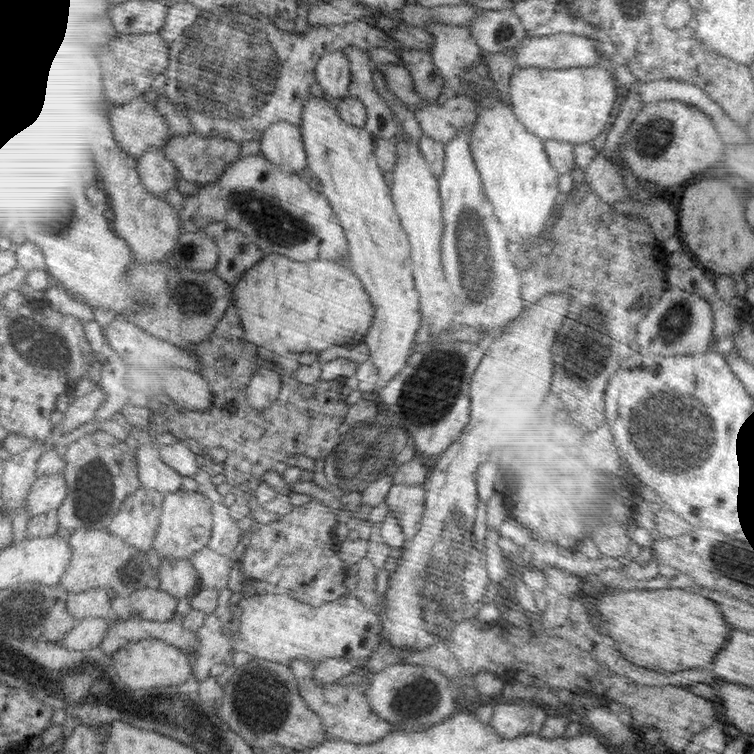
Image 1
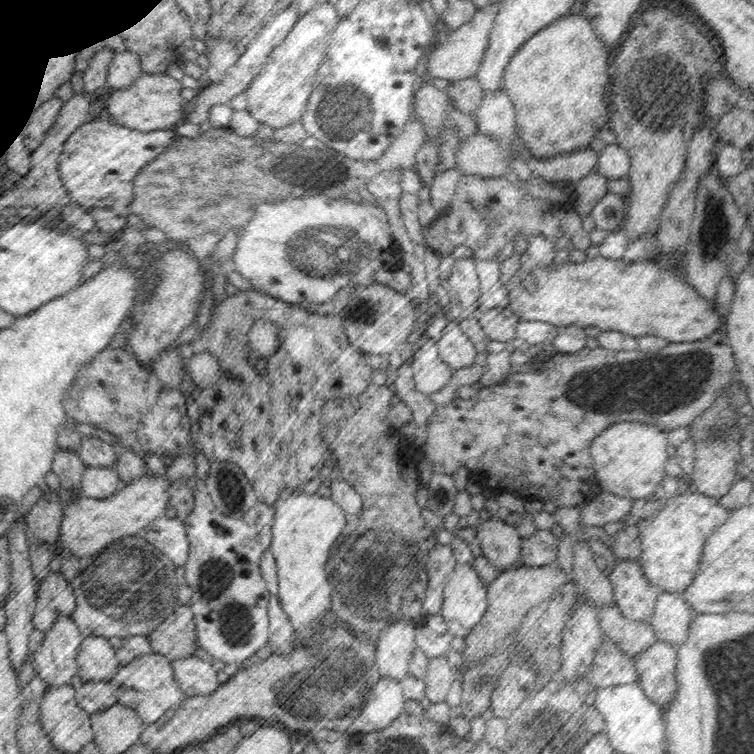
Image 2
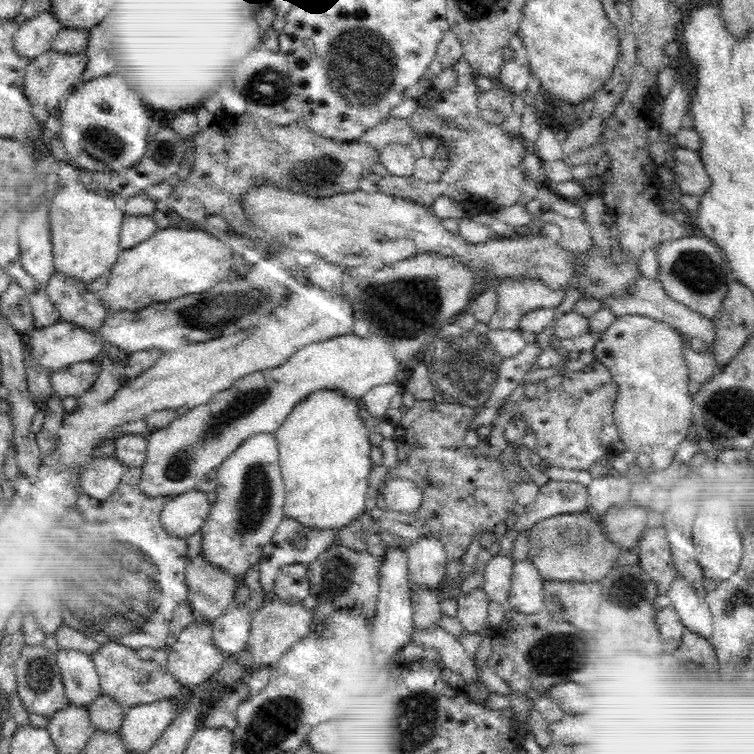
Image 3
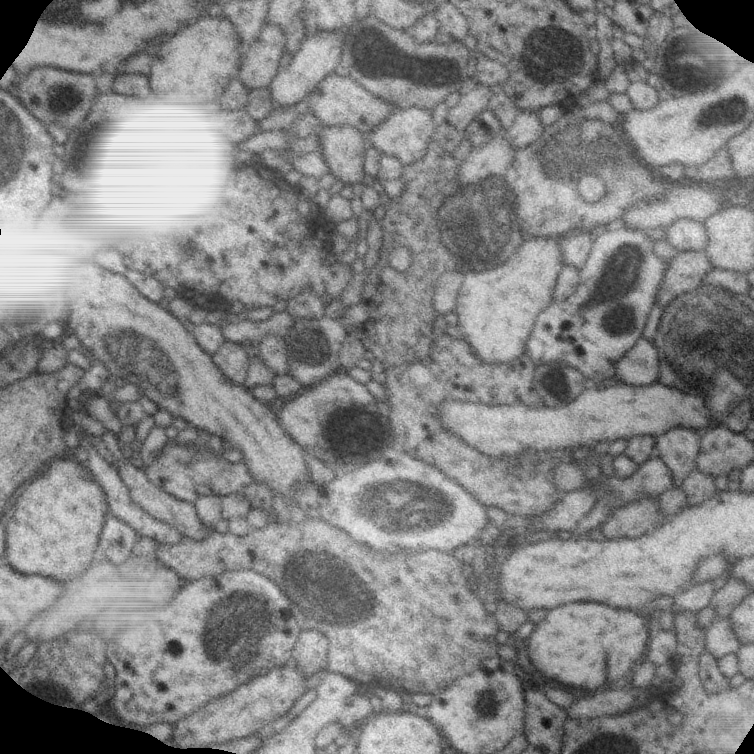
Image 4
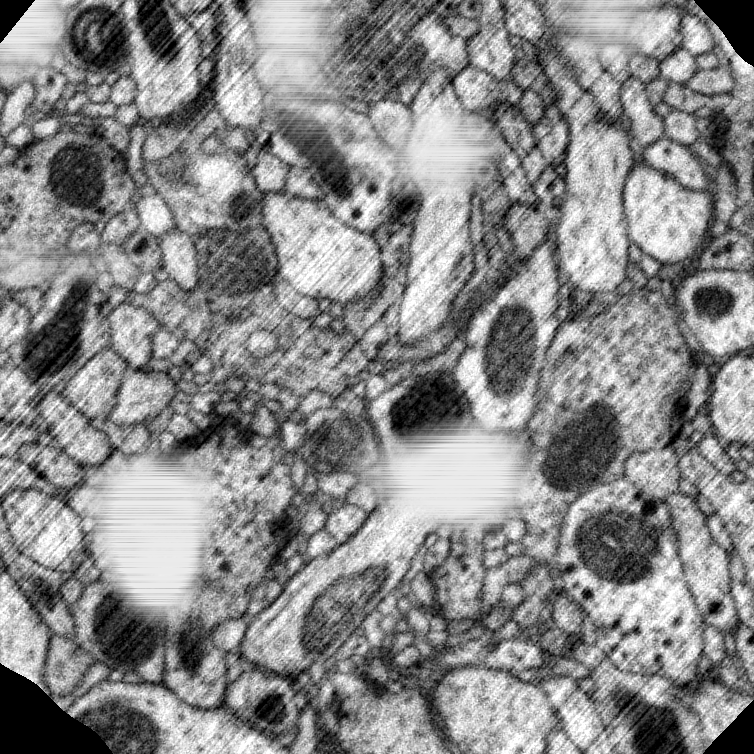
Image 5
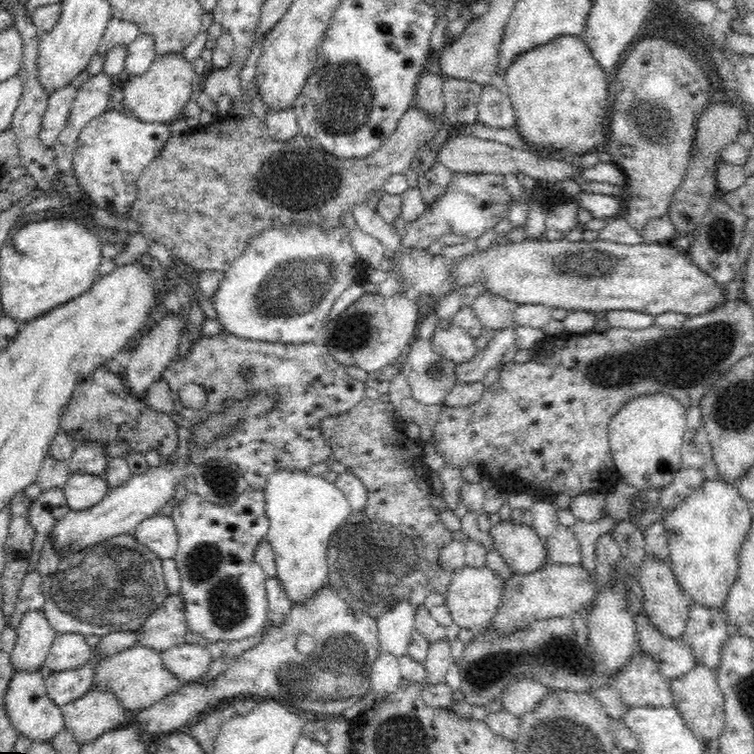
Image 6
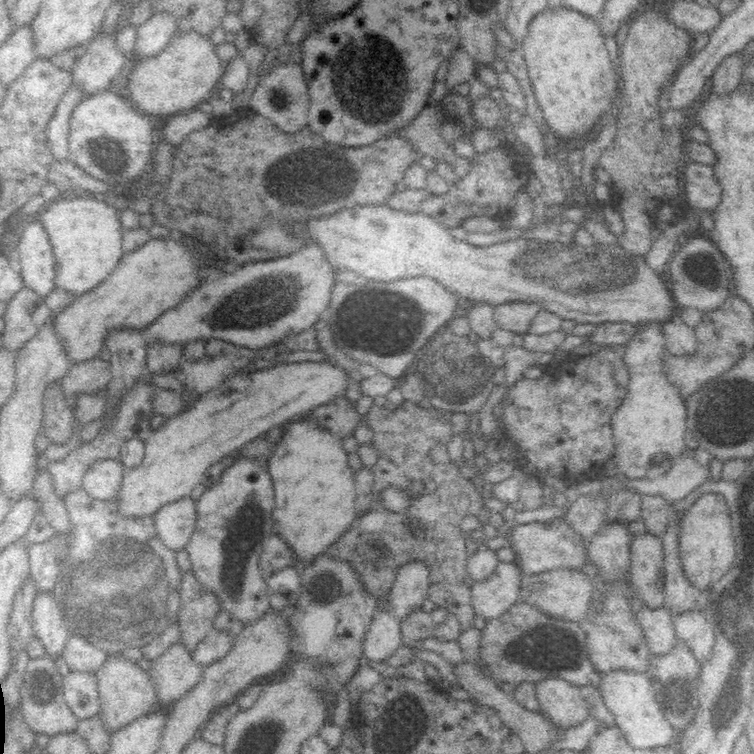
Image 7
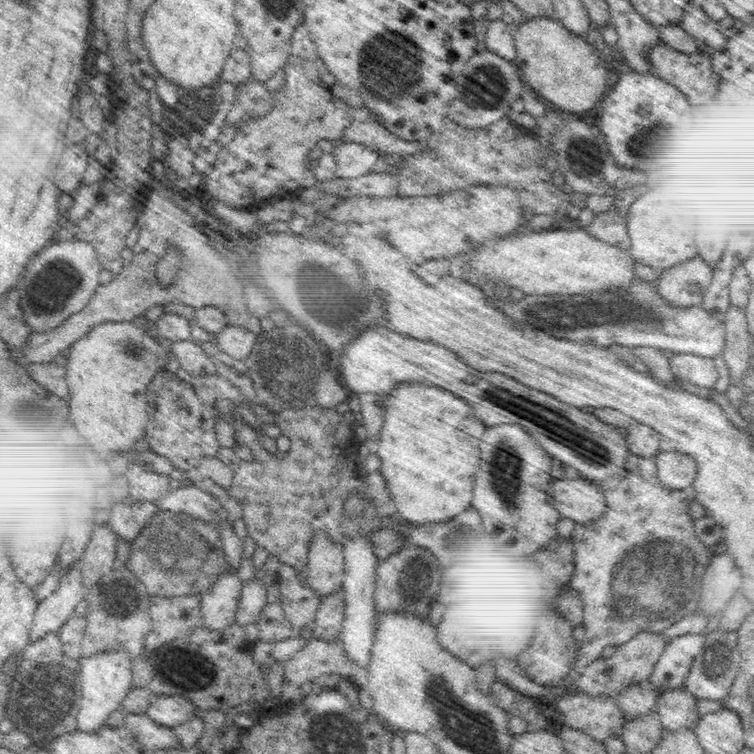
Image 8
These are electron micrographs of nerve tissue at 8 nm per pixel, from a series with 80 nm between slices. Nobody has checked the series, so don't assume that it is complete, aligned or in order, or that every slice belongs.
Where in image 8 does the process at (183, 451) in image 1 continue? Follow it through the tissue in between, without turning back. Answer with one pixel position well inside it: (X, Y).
(252, 598)

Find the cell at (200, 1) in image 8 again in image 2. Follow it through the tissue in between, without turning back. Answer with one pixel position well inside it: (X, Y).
(558, 73)

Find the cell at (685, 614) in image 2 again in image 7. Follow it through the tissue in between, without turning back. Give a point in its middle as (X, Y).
(680, 596)

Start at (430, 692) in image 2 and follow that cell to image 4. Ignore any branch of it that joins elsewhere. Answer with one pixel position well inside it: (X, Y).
(469, 105)

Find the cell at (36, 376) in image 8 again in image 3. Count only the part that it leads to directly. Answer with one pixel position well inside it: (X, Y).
(703, 367)

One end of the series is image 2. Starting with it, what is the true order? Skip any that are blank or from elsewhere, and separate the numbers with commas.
2, 6, 4, 5, 7, 1, 3, 8

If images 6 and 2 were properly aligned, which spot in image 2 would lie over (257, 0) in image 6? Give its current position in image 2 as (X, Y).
(256, 20)

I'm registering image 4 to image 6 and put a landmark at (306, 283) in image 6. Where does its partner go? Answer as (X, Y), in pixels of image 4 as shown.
(375, 500)

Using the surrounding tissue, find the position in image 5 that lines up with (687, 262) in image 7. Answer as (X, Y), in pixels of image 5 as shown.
(280, 696)

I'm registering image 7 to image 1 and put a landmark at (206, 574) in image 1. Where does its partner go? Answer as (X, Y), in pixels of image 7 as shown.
(604, 506)

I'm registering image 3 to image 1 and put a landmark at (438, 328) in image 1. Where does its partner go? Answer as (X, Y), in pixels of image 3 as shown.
(324, 323)

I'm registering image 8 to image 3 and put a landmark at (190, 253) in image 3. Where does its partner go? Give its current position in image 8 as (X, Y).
(564, 258)

